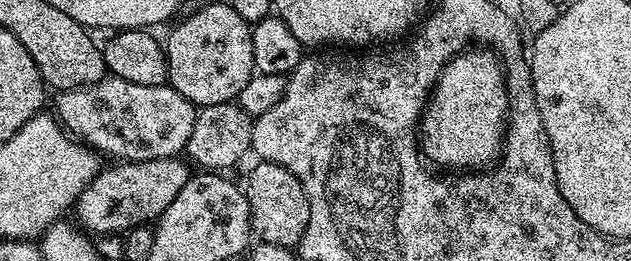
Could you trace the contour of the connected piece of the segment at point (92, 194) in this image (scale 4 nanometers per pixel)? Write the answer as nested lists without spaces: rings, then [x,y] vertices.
[[[178,156],[111,166],[114,167],[111,170],[103,169],[92,180],[92,184],[82,189],[76,203],[77,221],[81,229],[94,236],[123,235],[131,226],[153,223],[166,211],[168,204],[172,204],[172,200],[180,196],[180,188],[184,188],[184,184],[188,184],[192,177],[191,167]]]

